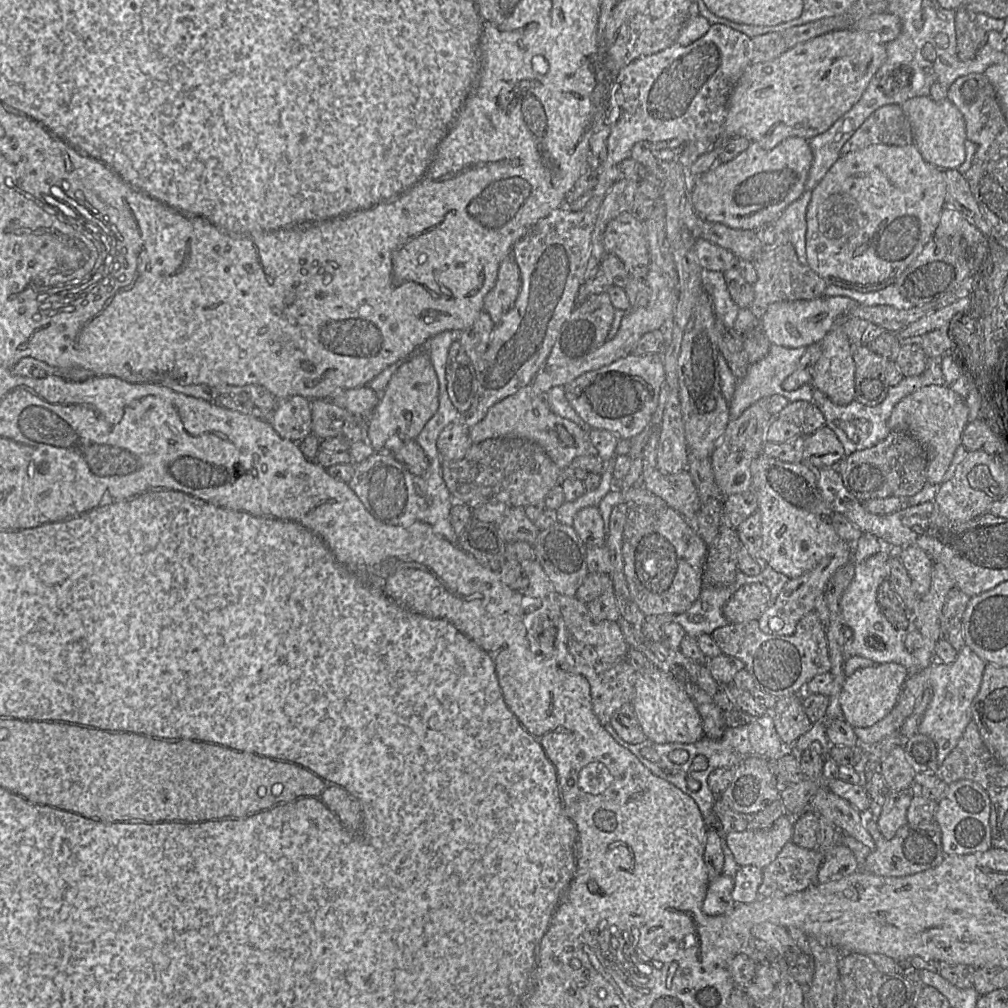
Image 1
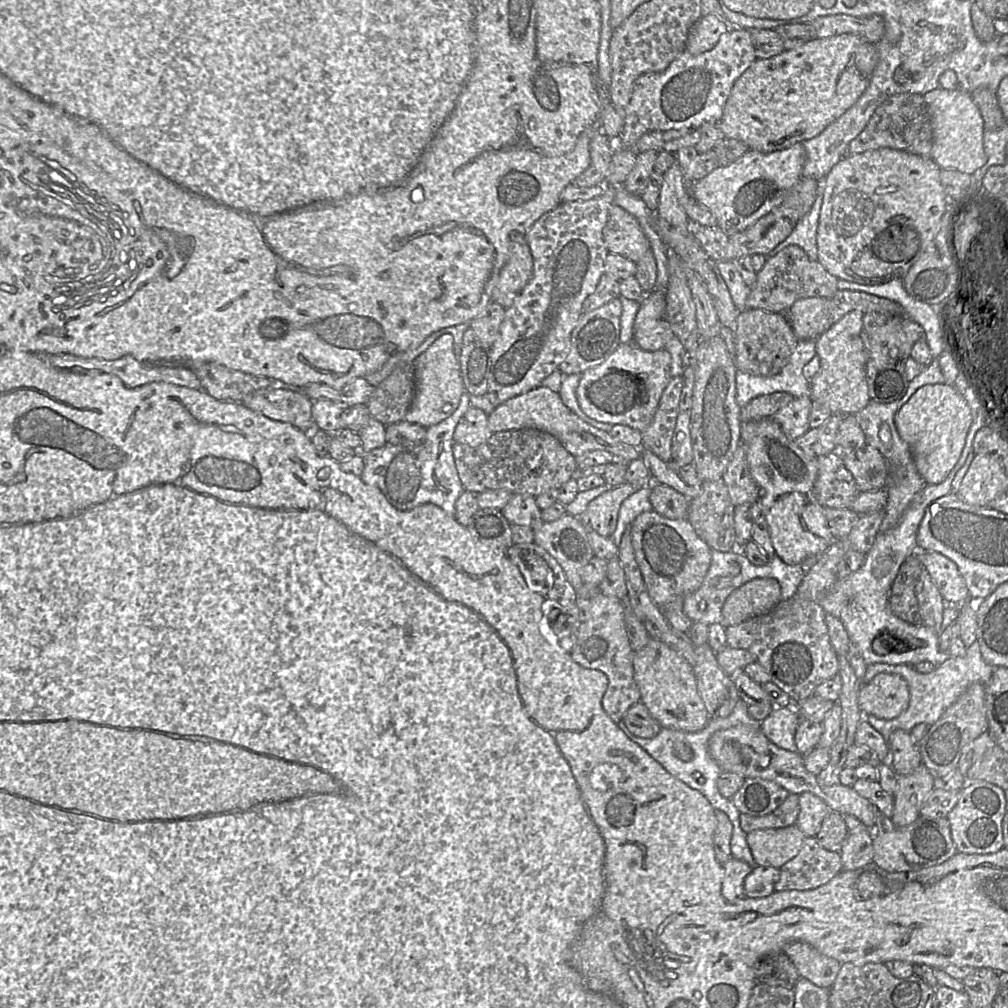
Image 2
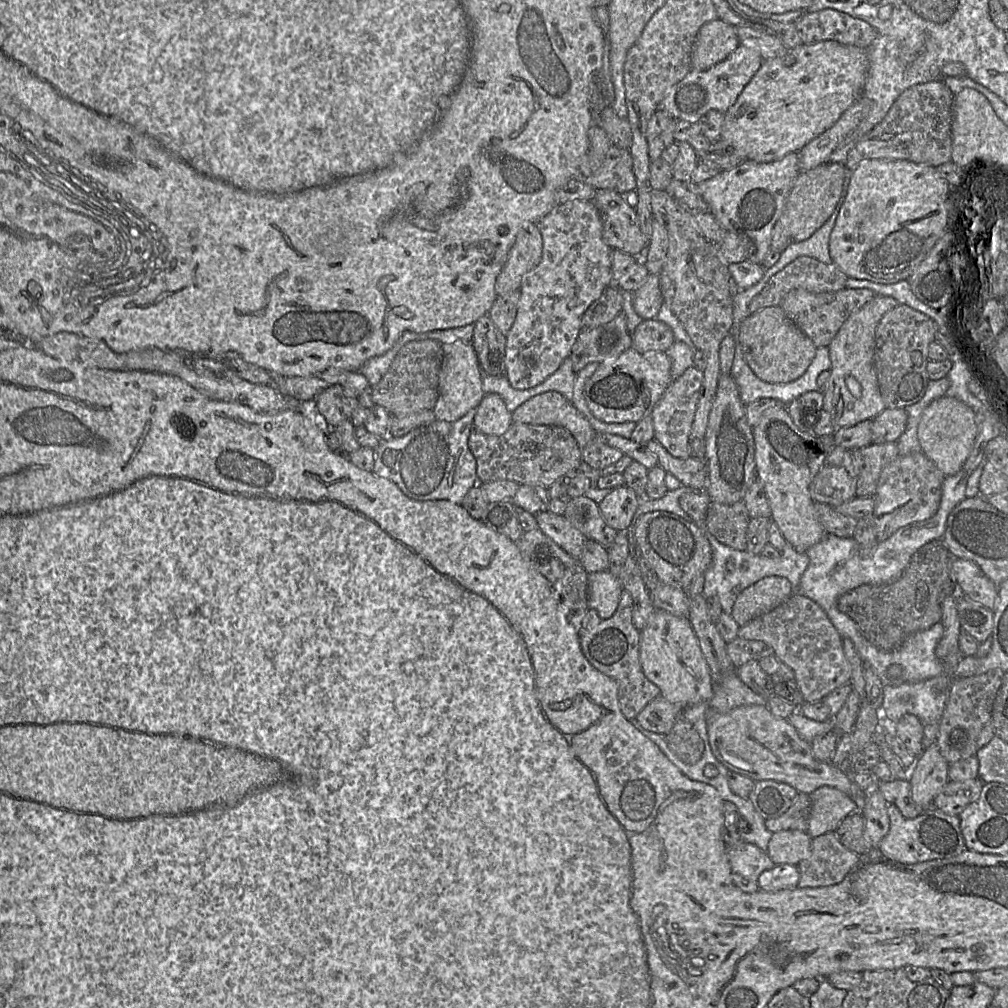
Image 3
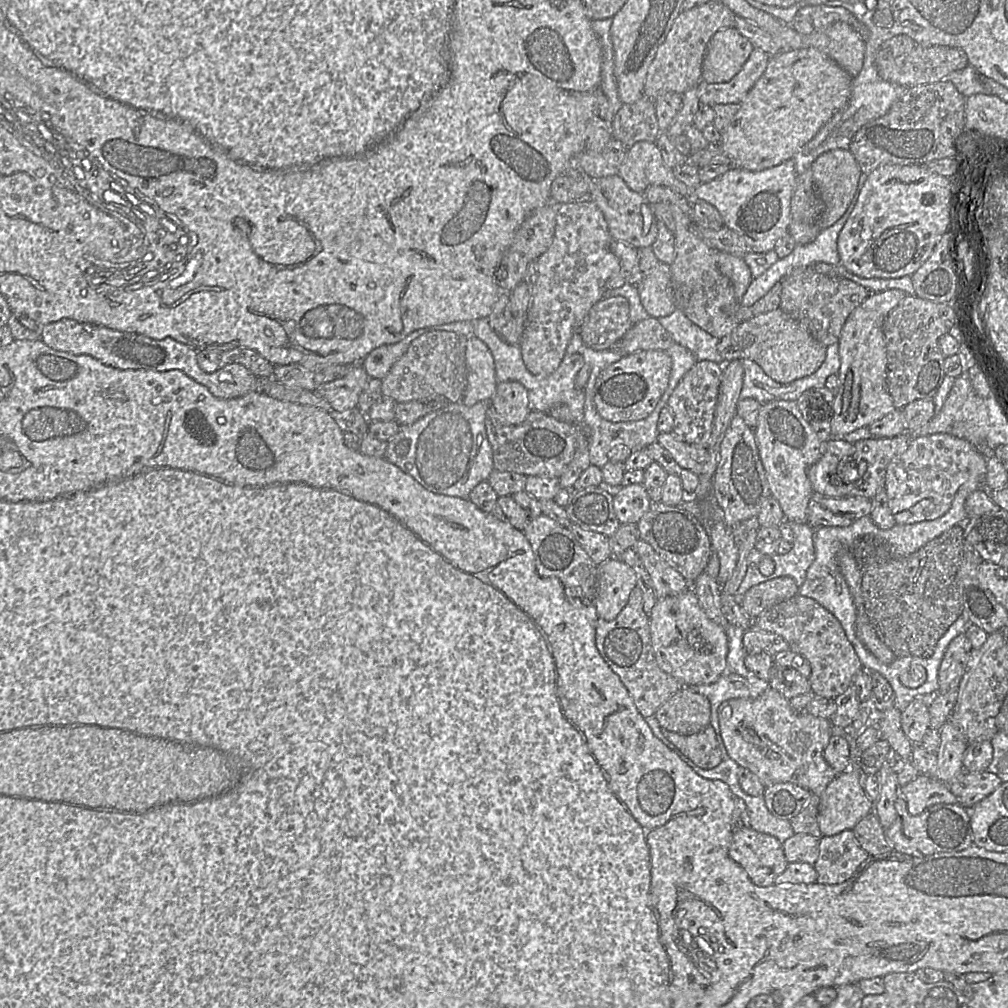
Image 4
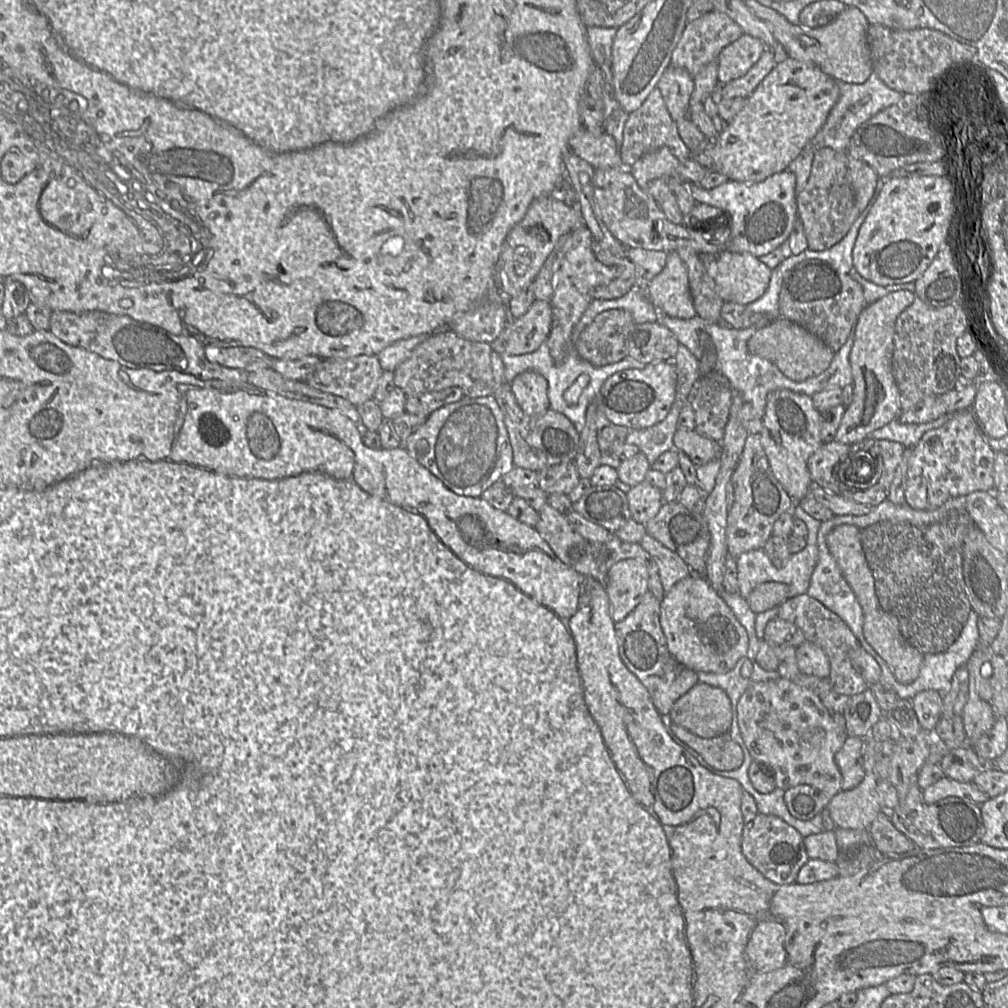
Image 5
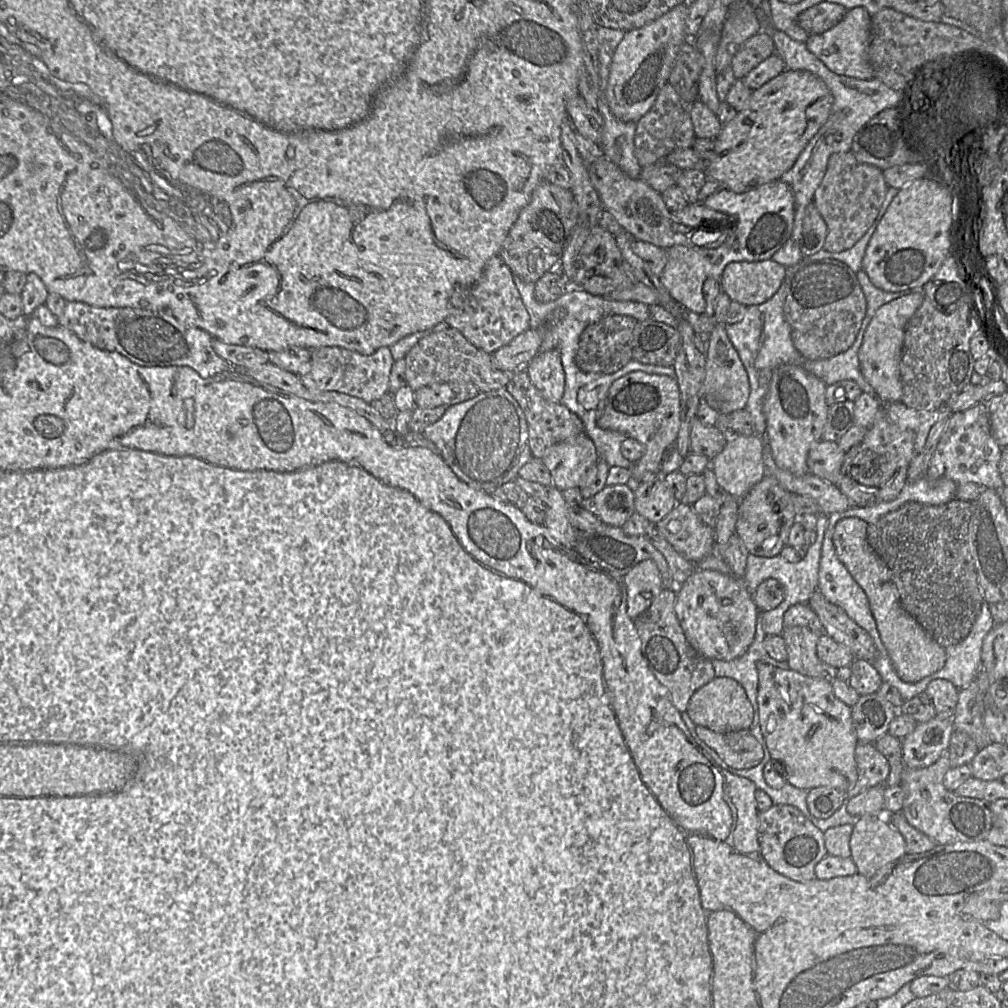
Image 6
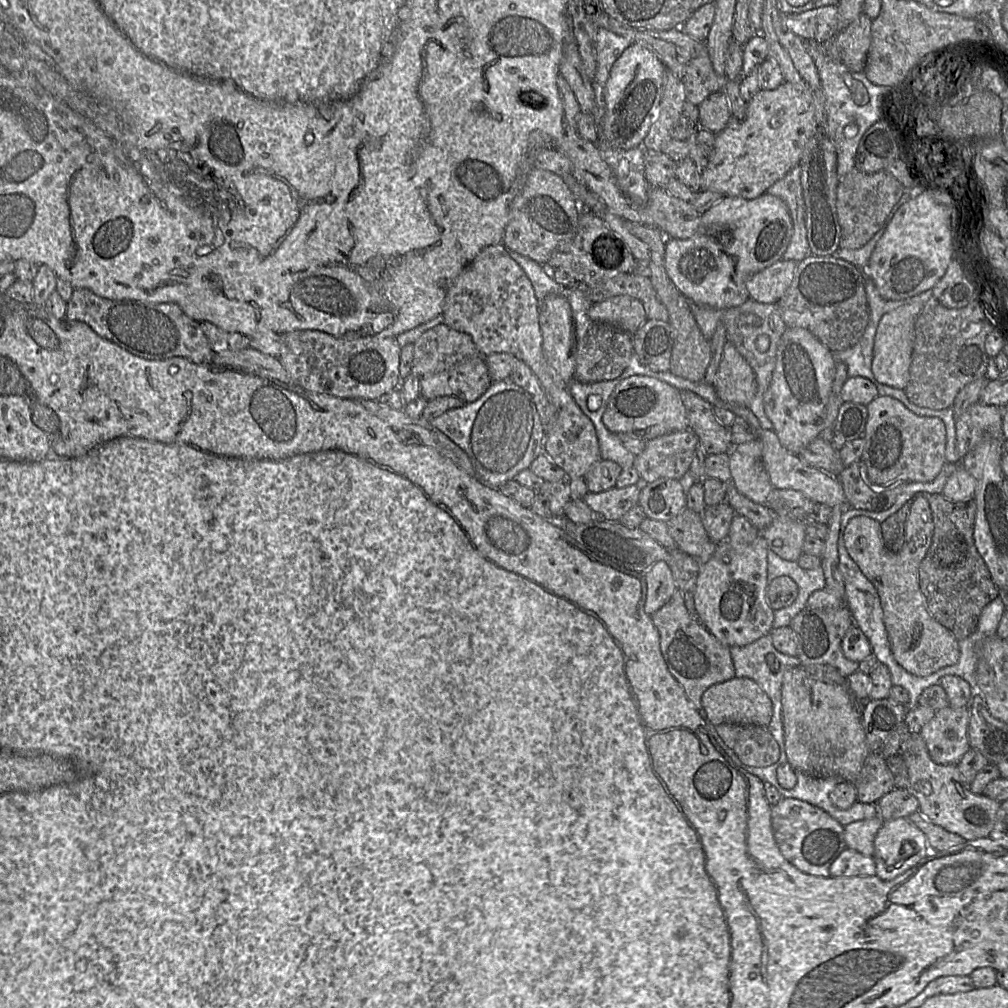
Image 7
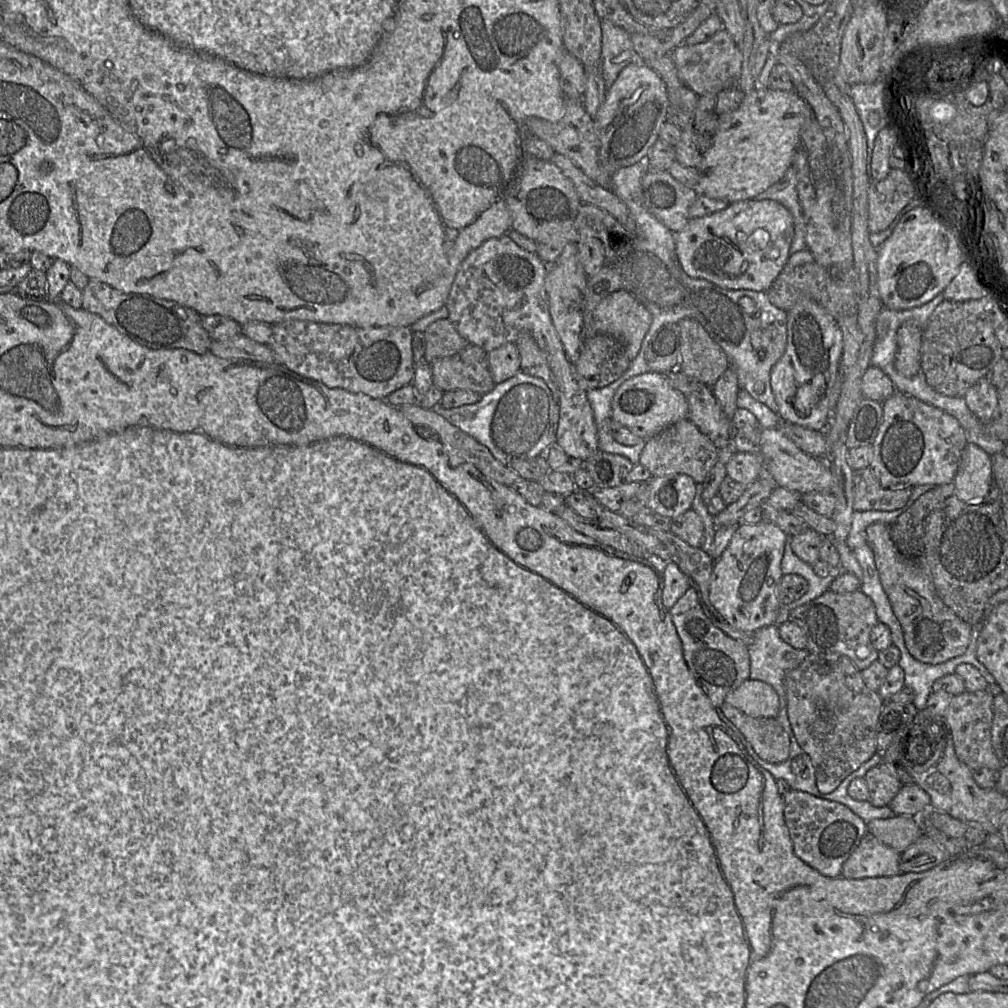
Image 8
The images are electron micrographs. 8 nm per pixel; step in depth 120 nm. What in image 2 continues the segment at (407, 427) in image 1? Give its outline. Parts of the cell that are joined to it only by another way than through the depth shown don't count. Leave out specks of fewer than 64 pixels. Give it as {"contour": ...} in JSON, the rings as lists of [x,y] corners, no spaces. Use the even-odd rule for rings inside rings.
{"contour":[[[450,334],[440,336],[414,360],[413,369],[415,395],[404,420],[428,428],[451,416],[465,393],[453,337]]]}

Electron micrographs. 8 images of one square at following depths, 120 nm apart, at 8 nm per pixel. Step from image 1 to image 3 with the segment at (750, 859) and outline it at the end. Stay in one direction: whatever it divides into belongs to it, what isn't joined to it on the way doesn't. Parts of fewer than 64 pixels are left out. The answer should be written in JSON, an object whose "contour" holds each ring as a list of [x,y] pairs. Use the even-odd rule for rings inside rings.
{"contour":[[[801,830],[774,832],[769,840],[767,854],[776,864],[798,865],[811,855],[812,838]]]}

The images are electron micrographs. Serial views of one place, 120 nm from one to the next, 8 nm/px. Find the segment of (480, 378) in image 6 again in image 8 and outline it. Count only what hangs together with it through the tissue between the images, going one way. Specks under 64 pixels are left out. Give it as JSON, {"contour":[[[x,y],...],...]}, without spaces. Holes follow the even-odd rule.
{"contour":[[[439,319],[424,331],[424,361],[433,364],[463,350],[468,342],[456,331],[449,319]]]}

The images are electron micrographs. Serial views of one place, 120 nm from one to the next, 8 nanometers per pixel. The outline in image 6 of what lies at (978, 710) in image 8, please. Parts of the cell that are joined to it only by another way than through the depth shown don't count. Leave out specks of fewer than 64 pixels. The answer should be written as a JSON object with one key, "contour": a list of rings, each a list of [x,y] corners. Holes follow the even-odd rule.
{"contour":[[[933,717],[919,723],[902,739],[903,769],[917,769],[933,764],[947,750],[955,730],[951,719]]]}

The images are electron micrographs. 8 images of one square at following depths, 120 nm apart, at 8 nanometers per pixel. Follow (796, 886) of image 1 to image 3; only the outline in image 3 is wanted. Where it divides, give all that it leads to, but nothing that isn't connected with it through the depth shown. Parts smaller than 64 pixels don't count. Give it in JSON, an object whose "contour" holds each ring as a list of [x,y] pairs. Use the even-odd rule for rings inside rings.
{"contour":[[[836,831],[812,838],[810,857],[797,865],[800,873],[797,887],[823,887],[838,884],[859,859],[860,856],[857,853],[850,851],[841,843]]]}

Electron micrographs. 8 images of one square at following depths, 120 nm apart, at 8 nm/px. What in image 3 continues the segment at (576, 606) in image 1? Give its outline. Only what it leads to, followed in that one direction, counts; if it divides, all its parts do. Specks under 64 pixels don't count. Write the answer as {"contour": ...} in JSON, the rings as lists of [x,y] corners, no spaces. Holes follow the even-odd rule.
{"contour":[[[623,590],[618,607],[611,617],[603,619],[595,609],[588,607],[580,615],[579,629],[580,646],[584,656],[598,671],[615,680],[619,706],[628,720],[635,720],[643,708],[660,695],[659,688],[648,680],[642,671],[641,631],[633,624],[632,611],[633,599],[629,592]]]}

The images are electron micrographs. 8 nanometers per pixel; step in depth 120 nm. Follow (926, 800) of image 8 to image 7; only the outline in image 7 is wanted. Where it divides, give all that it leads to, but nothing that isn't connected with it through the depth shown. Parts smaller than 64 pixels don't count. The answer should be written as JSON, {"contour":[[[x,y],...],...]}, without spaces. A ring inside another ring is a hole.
{"contour":[[[898,787],[885,794],[875,805],[884,821],[906,818],[919,811],[918,799],[906,789]]]}

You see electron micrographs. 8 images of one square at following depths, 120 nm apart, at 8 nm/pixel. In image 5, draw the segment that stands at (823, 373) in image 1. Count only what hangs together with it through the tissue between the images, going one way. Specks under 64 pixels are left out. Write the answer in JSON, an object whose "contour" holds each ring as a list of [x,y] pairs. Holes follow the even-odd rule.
{"contour":[[[907,290],[894,291],[860,313],[854,326],[854,342],[849,355],[853,376],[853,393],[835,435],[835,440],[854,444],[897,419],[900,412],[900,396],[893,371],[895,323],[898,316],[915,300],[916,295]]]}

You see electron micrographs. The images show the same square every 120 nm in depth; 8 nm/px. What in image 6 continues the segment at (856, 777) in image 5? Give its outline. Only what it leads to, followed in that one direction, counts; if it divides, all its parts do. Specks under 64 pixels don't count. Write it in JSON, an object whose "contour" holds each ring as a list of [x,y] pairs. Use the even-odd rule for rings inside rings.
{"contour":[[[858,742],[855,761],[858,777],[854,786],[846,791],[848,797],[853,797],[873,786],[884,785],[890,772],[890,765],[874,744]]]}

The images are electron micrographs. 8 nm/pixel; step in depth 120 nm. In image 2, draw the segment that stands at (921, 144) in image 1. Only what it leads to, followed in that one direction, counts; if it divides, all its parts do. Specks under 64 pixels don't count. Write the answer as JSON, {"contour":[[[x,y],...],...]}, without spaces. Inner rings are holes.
{"contour":[[[937,87],[923,95],[931,119],[933,144],[930,158],[940,169],[955,169],[972,175],[987,162],[983,146],[984,121],[970,92]]]}

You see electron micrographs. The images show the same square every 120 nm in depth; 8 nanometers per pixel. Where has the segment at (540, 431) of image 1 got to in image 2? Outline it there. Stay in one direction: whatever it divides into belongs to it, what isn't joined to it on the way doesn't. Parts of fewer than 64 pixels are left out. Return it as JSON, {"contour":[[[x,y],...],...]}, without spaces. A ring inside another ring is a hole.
{"contour":[[[540,385],[498,405],[488,414],[488,428],[493,433],[521,429],[541,430],[555,436],[575,457],[589,451],[603,450],[610,452],[615,459],[624,463],[642,458],[639,447],[623,443],[613,438],[608,432],[587,424],[564,405],[557,392]]]}

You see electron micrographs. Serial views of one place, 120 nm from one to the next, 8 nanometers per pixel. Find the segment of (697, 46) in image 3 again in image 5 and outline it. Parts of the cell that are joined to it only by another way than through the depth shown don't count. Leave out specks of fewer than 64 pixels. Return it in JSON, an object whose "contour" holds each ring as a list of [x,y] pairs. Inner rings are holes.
{"contour":[[[745,33],[724,47],[717,57],[720,85],[744,76],[766,49],[766,45],[760,39]]]}

